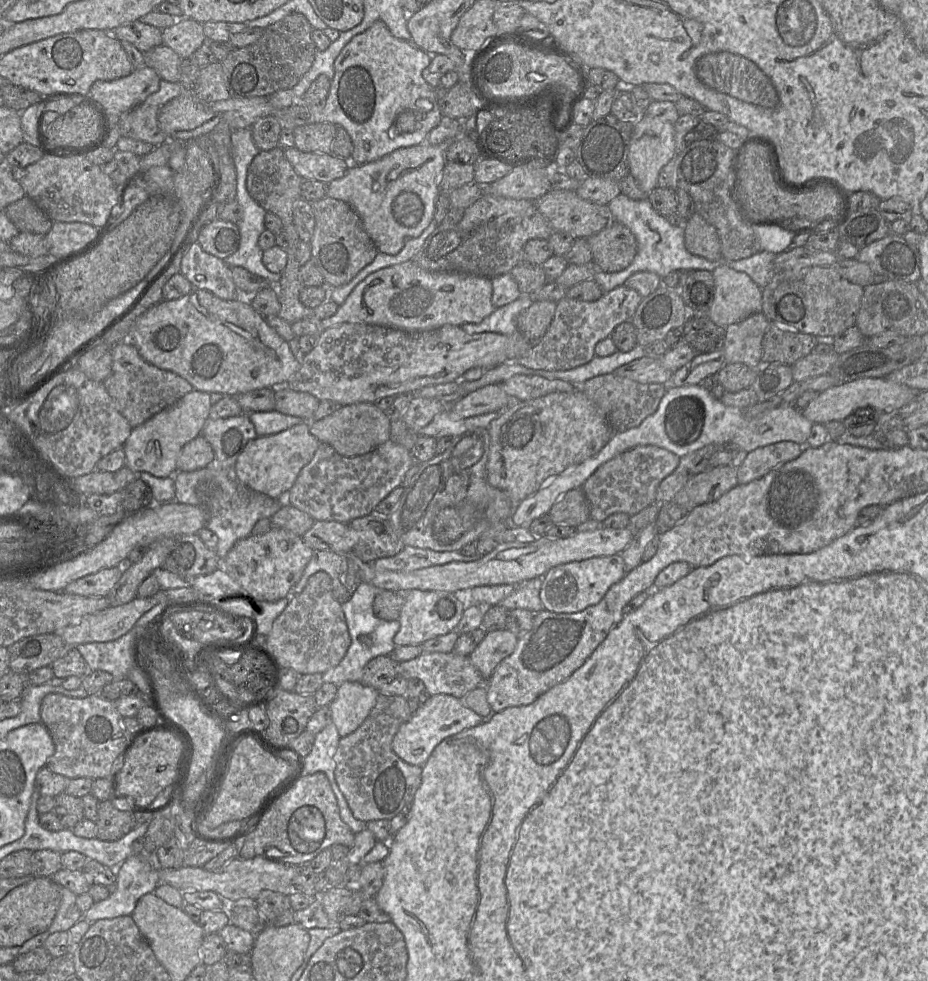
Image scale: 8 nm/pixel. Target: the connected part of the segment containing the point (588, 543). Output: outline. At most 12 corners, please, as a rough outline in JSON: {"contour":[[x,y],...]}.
{"contour":[[629,528],[499,543],[474,562],[410,572],[362,565],[379,590],[517,585],[561,564],[620,554]]}

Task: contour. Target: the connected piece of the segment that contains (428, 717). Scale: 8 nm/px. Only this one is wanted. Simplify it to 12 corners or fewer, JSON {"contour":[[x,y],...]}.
{"contour":[[432,695],[393,738],[422,767],[442,740],[482,722],[463,700]]}

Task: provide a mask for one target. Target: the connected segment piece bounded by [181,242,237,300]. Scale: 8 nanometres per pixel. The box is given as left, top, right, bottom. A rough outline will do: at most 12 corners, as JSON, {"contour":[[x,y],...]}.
{"contour":[[190,245],[181,274],[194,288],[236,300],[224,260]]}

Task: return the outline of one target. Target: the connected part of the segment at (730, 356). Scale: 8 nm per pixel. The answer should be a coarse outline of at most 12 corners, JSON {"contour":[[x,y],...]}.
{"contour":[[762,312],[725,328],[725,363],[757,369],[770,325]]}

